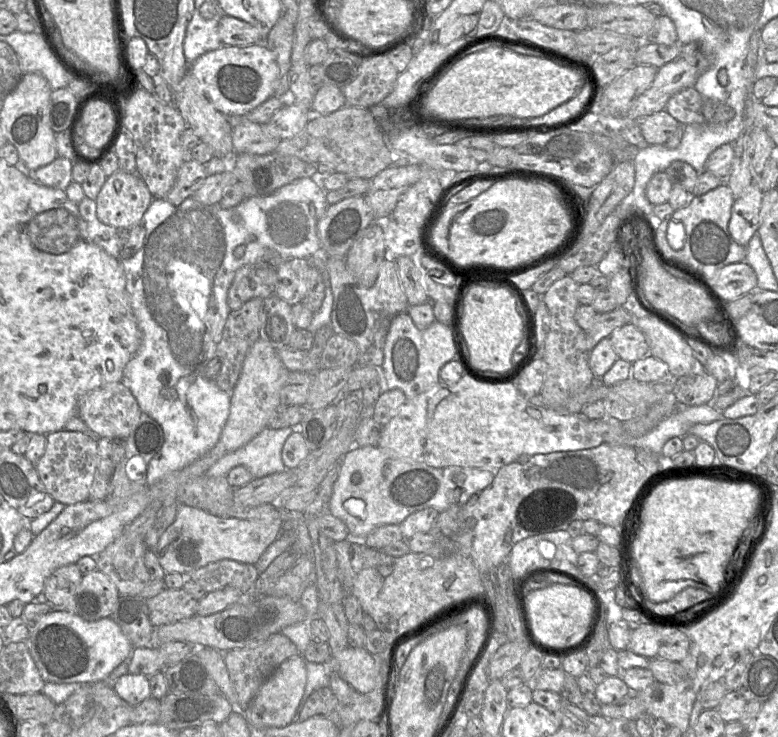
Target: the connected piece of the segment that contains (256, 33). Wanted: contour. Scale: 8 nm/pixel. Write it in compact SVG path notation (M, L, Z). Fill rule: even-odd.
M222 15L218 24L218 35L222 45L245 47L262 43L260 31L241 19Z

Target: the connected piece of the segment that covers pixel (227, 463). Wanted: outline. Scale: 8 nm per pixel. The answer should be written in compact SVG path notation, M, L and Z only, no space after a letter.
M298 426L281 429L265 427L248 443L227 453L215 462L205 473L206 476L225 476L232 468L245 466L254 478L261 478L286 470L281 458L281 450L290 434Z

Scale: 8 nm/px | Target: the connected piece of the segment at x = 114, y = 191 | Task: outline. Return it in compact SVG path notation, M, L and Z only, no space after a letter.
M118 170L106 178L95 199L97 217L116 229L130 229L143 223L144 214L153 198L137 173Z

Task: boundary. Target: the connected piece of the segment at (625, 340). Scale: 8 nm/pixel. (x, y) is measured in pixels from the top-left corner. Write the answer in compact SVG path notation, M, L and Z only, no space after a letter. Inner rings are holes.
M626 324L610 335L618 358L630 363L649 355L649 346L644 334L634 325Z

